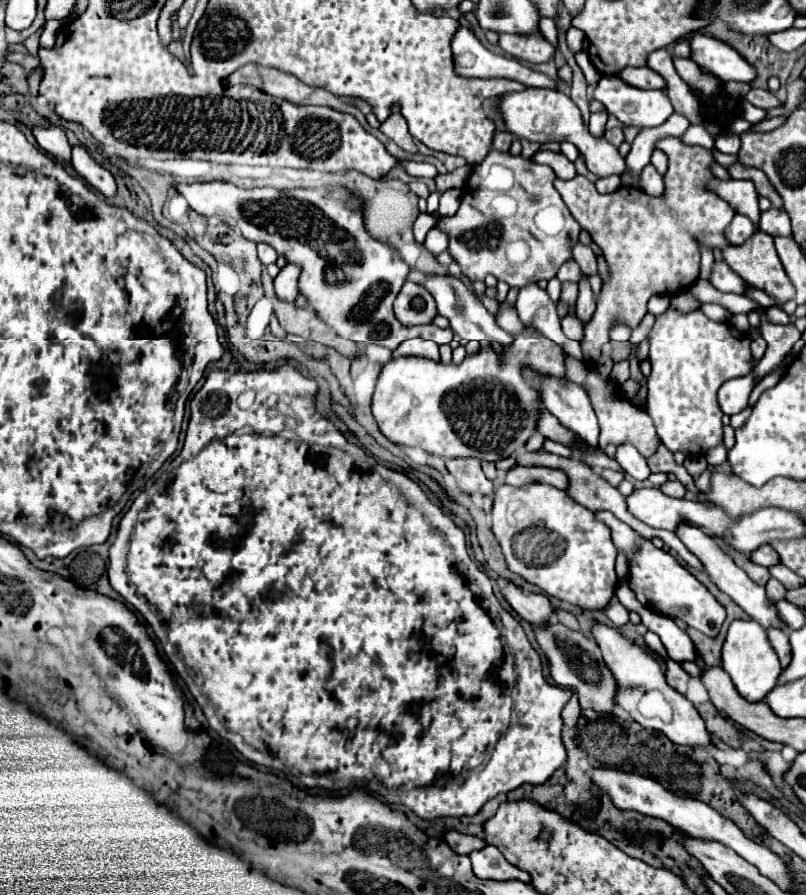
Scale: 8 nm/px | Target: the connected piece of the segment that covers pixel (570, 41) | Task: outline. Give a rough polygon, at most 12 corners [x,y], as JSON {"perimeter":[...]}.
{"perimeter":[[567,29],[567,45],[573,53],[581,51],[583,31]]}

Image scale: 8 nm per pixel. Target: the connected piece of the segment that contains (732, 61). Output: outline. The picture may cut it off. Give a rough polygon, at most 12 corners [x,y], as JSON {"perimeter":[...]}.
{"perimeter":[[693,35],[691,59],[723,81],[751,83],[755,69],[735,49]]}

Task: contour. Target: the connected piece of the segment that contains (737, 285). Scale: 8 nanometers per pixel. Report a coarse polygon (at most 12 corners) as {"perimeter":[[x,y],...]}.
{"perimeter":[[715,263],[711,285],[723,293],[745,291],[727,263]]}

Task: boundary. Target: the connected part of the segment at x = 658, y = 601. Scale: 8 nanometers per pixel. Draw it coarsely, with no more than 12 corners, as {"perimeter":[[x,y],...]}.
{"perimeter":[[597,511],[641,605],[709,637],[725,609],[673,555]]}

